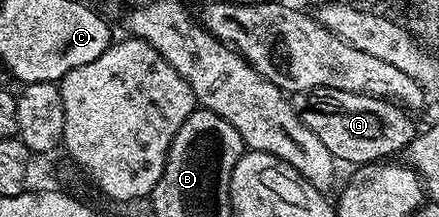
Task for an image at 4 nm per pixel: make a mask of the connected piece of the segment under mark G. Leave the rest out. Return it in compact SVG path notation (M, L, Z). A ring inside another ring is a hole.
M318 87L315 91L295 91L292 95L294 112L324 141L328 153L334 155L335 160L353 165L364 163L376 163L379 161L389 160L397 153L405 152L409 143L414 140L416 128L414 128L415 116L407 111L398 103L393 103L387 99L377 99L371 95L357 95L356 93L344 93L340 89L328 89L327 87Z

